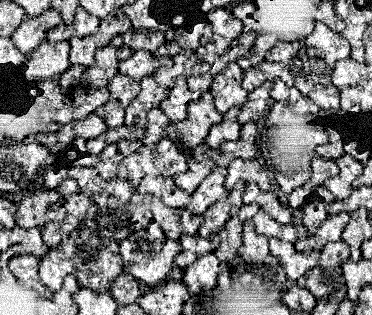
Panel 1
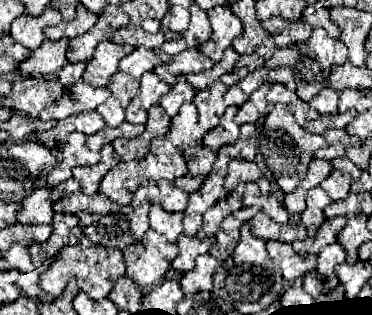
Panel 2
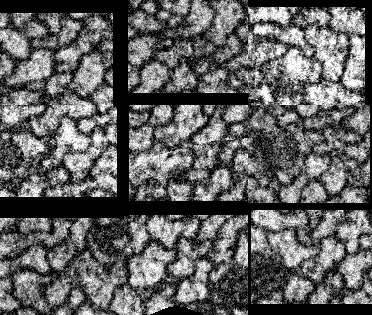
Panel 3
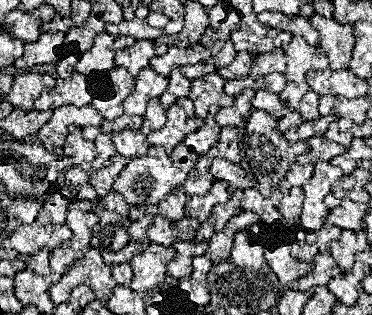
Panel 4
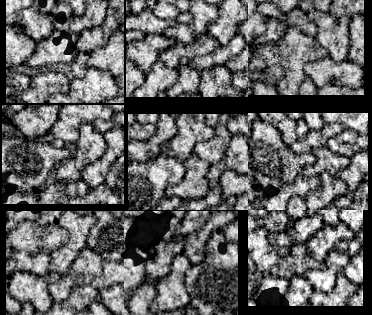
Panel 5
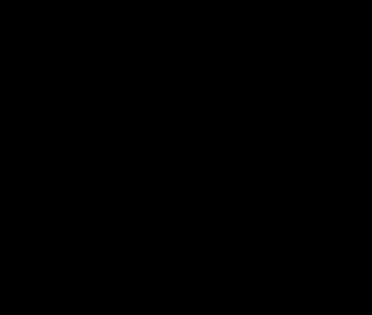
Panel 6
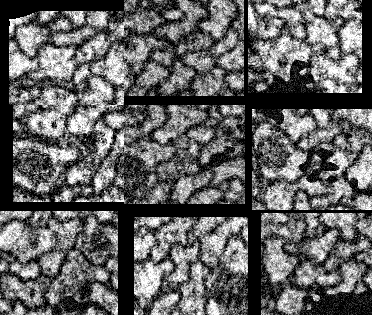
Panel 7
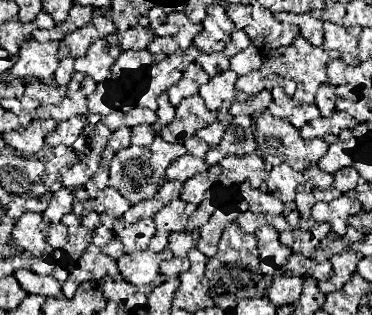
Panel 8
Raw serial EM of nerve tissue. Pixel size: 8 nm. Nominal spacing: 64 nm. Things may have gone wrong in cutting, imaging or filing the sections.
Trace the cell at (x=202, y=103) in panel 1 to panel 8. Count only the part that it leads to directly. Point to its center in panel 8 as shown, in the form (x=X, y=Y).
(x=191, y=115)

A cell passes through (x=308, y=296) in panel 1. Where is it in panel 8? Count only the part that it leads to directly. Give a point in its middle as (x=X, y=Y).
(x=286, y=290)

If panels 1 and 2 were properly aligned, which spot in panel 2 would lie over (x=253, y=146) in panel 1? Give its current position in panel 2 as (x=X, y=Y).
(x=252, y=149)

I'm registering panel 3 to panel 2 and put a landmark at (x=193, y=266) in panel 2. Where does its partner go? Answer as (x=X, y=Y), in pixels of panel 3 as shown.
(x=193, y=272)

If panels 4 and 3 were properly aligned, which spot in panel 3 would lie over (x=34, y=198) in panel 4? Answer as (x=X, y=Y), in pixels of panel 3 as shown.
(x=9, y=186)

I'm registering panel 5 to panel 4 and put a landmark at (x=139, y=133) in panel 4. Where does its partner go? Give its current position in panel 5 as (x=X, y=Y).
(x=151, y=143)

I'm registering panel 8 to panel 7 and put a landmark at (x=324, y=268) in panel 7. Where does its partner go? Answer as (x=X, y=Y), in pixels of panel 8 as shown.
(x=320, y=259)

